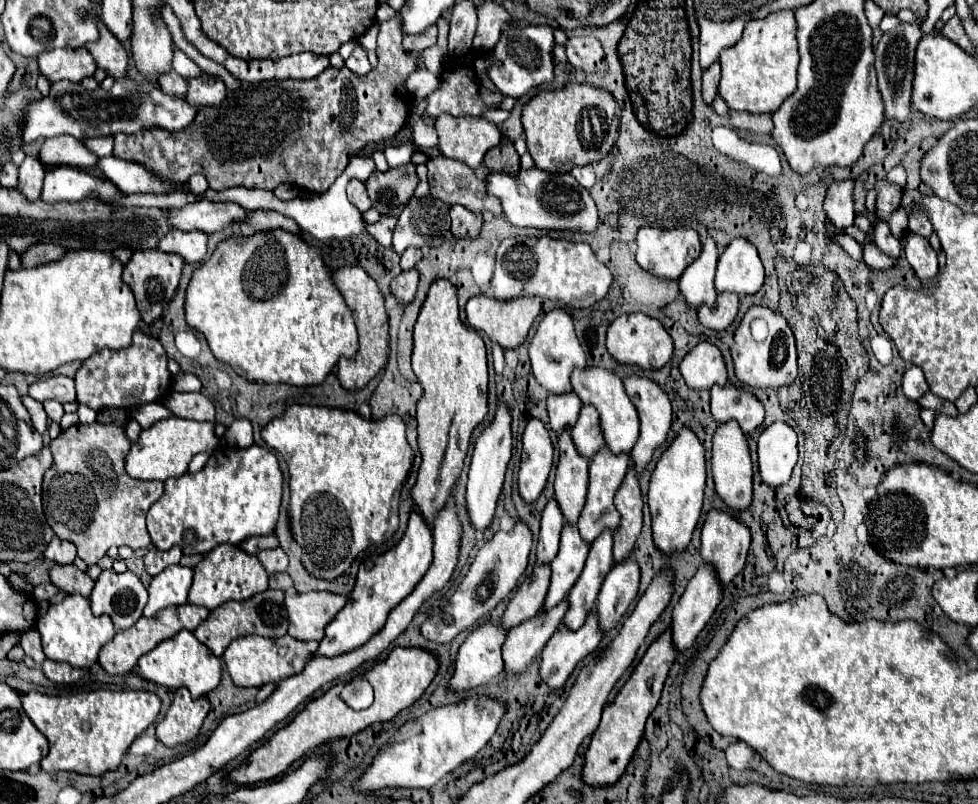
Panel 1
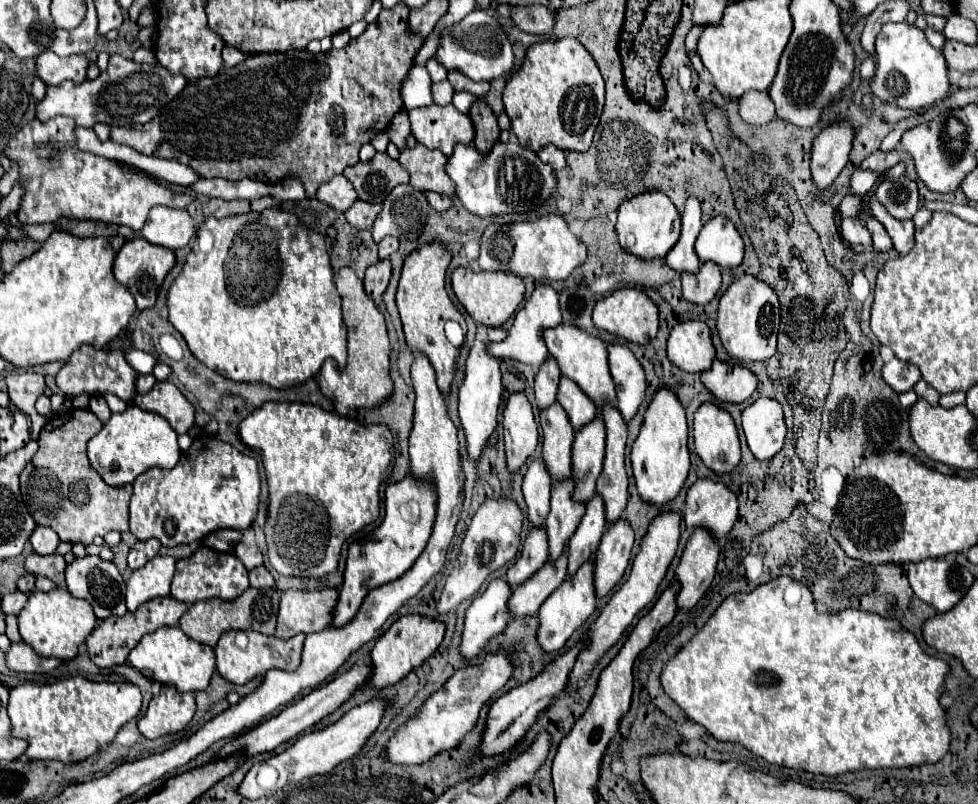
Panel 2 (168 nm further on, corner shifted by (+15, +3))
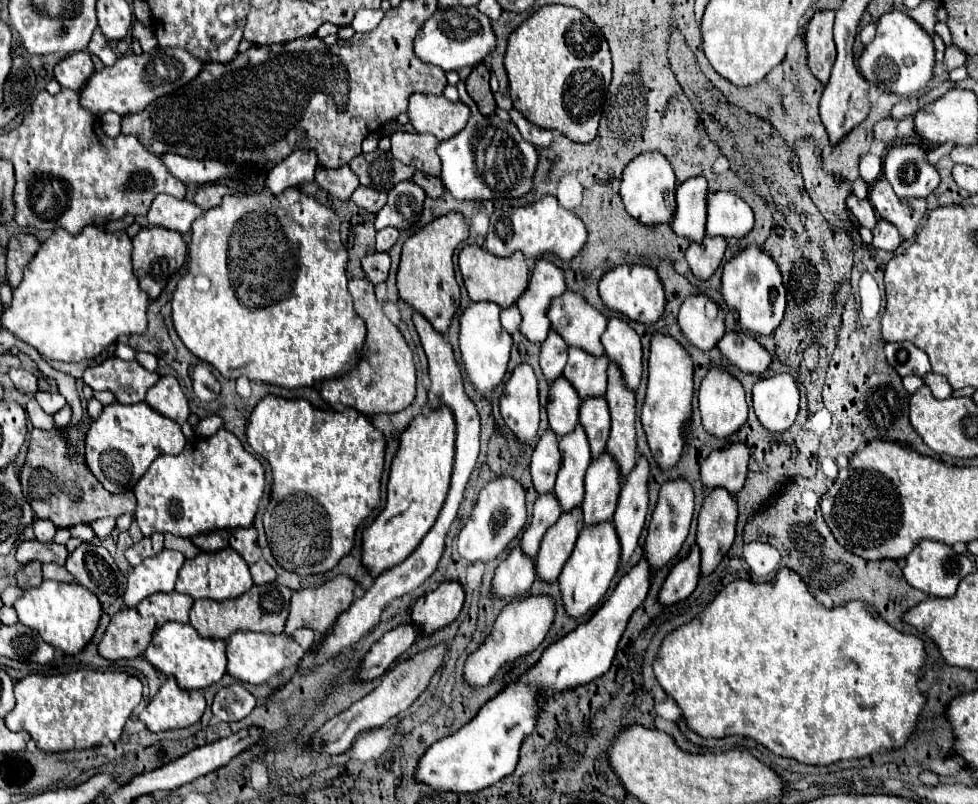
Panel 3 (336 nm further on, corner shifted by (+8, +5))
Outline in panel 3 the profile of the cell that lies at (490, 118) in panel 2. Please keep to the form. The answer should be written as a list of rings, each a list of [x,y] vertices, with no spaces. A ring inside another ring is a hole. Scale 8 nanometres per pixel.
[[[483,62],[483,64],[475,64],[475,68],[471,68],[471,74],[465,80],[467,94],[475,100],[477,108],[483,116],[489,116],[495,112],[495,100],[489,90],[489,76],[491,76],[489,68]]]

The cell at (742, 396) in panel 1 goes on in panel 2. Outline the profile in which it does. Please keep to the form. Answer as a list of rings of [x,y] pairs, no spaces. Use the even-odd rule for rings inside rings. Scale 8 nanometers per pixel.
[[[714,360],[714,366],[702,372],[704,388],[718,400],[742,404],[756,390],[756,376],[742,364],[726,364]]]

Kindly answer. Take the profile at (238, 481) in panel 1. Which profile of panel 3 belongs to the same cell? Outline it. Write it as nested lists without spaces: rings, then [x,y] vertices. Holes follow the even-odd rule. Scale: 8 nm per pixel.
[[[221,428],[217,434],[209,438],[195,438],[185,446],[179,456],[159,456],[139,484],[133,488],[137,498],[135,520],[143,532],[143,536],[151,536],[153,532],[171,532],[181,538],[193,538],[203,532],[213,530],[233,530],[237,526],[251,526],[259,500],[263,496],[265,486],[265,468],[257,456],[247,452],[239,438],[229,430]]]

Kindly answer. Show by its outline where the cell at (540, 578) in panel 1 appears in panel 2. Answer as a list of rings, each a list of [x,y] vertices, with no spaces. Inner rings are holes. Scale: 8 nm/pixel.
[[[542,526],[538,530],[530,530],[530,534],[524,542],[524,550],[522,550],[520,558],[508,568],[506,582],[512,588],[520,586],[532,574],[536,574],[546,562],[548,562],[548,538],[546,538],[546,530]]]

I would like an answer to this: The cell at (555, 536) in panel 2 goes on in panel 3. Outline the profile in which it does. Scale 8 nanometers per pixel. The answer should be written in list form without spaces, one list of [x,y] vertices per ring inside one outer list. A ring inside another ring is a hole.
[[[581,424],[575,426],[575,432],[569,432],[567,436],[559,438],[559,450],[561,468],[557,472],[555,494],[561,502],[561,508],[571,510],[583,502],[583,476],[591,462],[587,434],[583,432]]]

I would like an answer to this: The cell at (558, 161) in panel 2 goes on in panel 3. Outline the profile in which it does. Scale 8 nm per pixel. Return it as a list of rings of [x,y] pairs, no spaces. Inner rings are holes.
[[[511,108],[509,116],[511,116],[511,122],[519,128],[519,132],[523,134],[523,138],[529,144],[533,144],[537,148],[545,148],[545,146],[551,144],[551,140],[553,140],[553,132],[551,130],[535,128],[535,124],[529,124],[529,120],[525,120],[525,116],[521,116],[521,112],[517,108]]]

